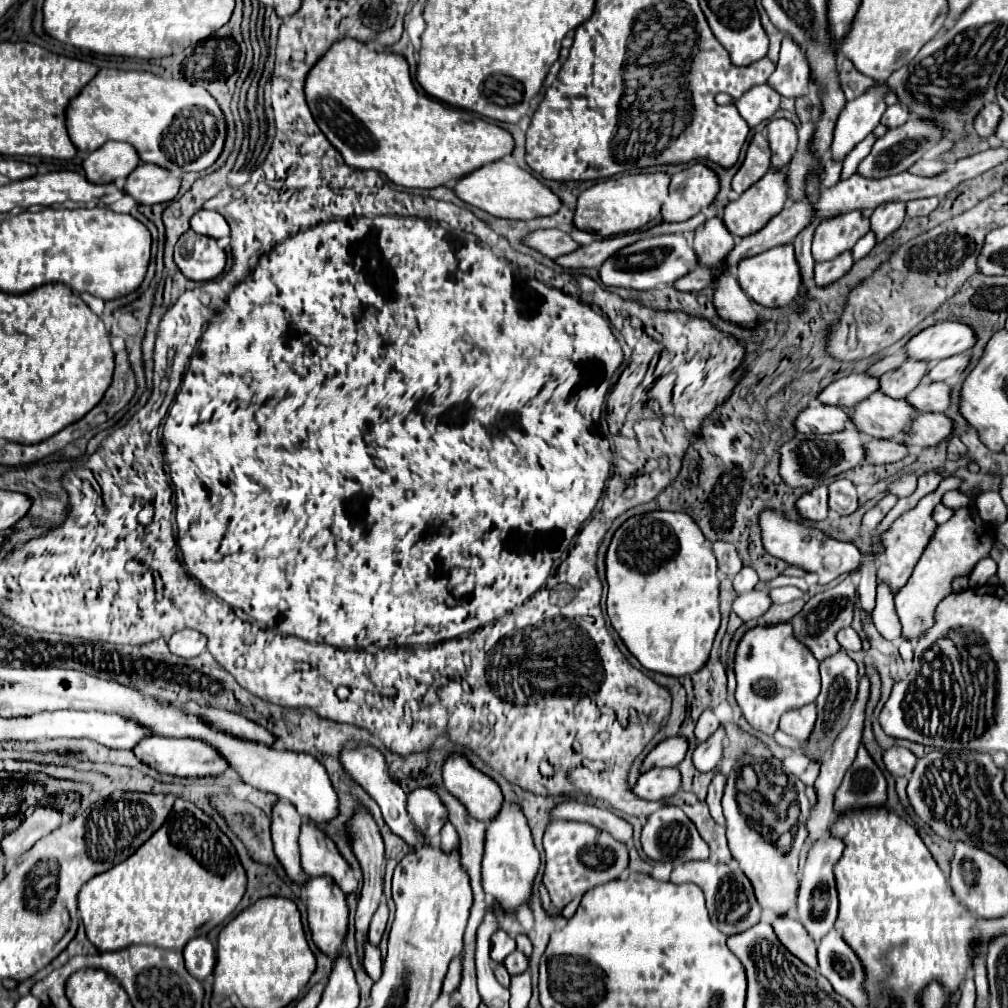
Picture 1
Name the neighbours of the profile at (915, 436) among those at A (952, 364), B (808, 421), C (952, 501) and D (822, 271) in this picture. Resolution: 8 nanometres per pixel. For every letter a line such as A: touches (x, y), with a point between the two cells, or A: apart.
A: apart
B: apart
C: apart
D: apart

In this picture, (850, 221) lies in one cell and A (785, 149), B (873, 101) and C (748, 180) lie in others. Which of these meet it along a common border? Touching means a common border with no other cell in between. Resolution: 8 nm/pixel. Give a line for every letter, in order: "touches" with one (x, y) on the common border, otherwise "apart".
A: apart
B: apart
C: apart

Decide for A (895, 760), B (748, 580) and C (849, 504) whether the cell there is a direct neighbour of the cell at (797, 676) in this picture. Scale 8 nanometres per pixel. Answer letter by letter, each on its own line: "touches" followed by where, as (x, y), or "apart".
A: apart
B: apart
C: apart

